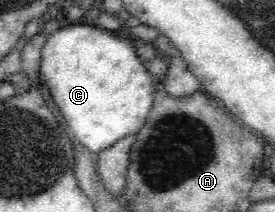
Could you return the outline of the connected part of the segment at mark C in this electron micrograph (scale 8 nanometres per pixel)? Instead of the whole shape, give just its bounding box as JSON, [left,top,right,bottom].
[40,20,155,153]

